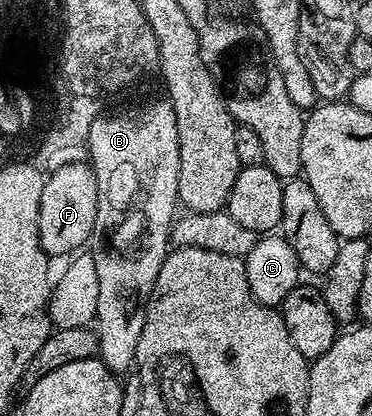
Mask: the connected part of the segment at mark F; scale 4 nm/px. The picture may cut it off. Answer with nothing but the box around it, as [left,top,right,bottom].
[39,161,97,254]

